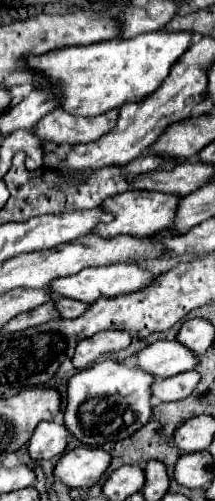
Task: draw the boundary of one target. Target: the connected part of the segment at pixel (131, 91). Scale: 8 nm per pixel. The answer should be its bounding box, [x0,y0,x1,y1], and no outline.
[28,31,192,115]

